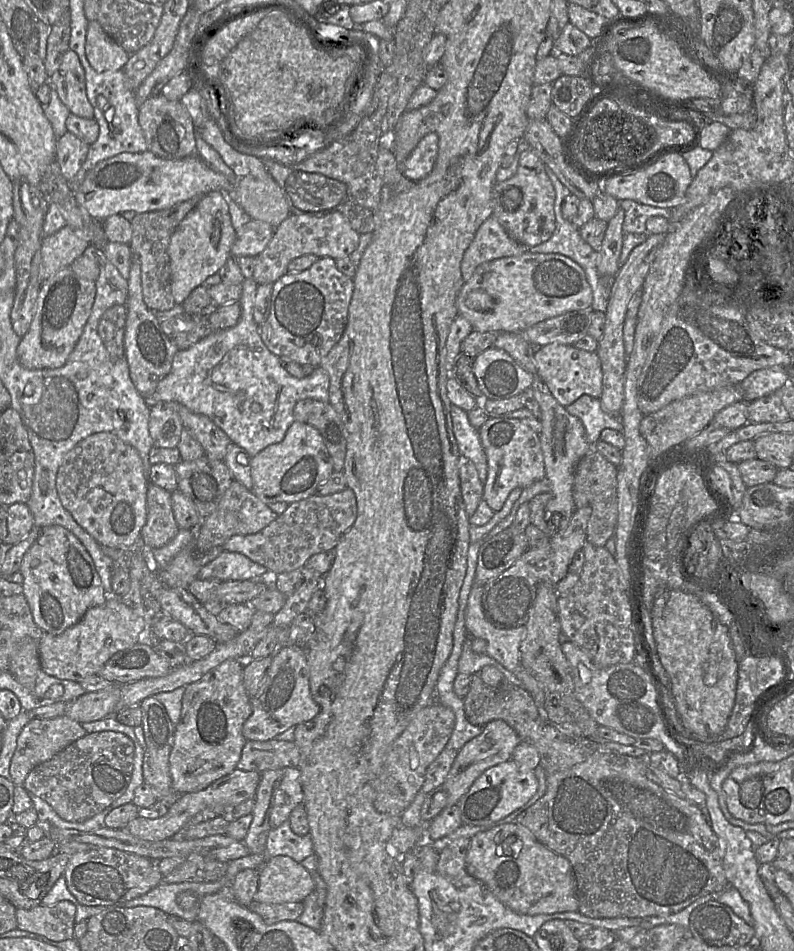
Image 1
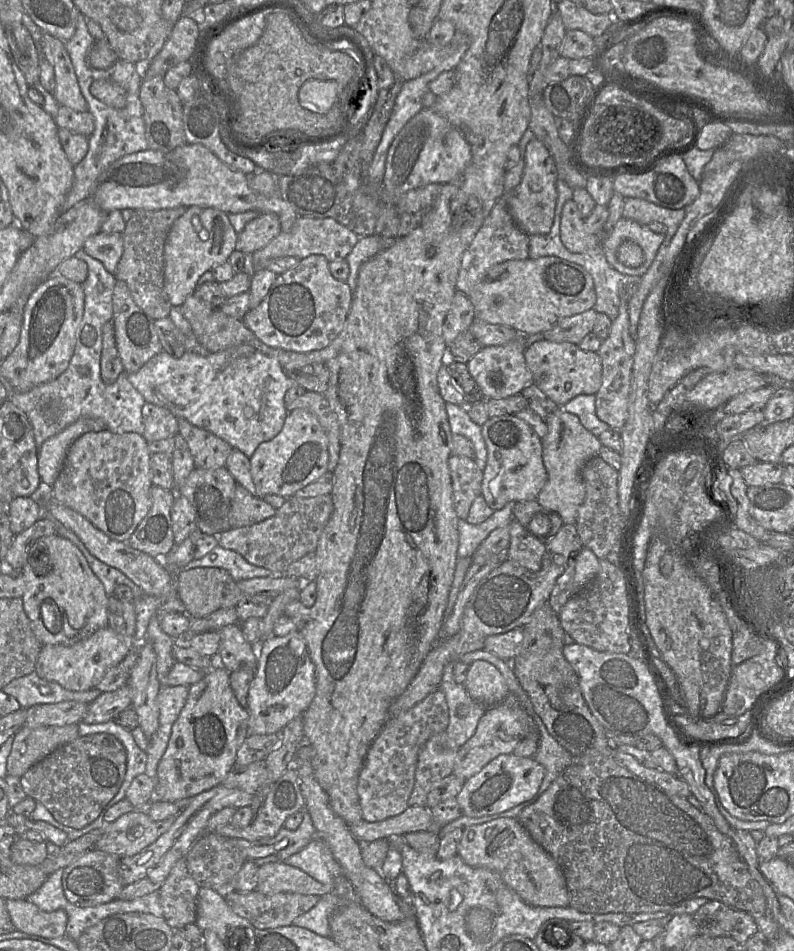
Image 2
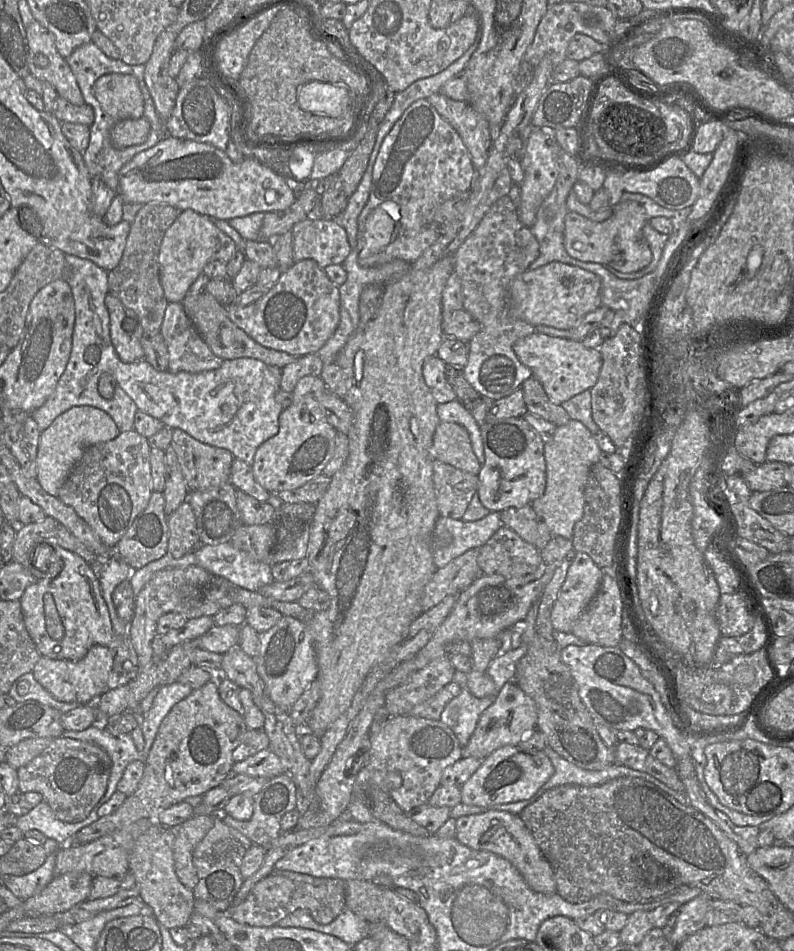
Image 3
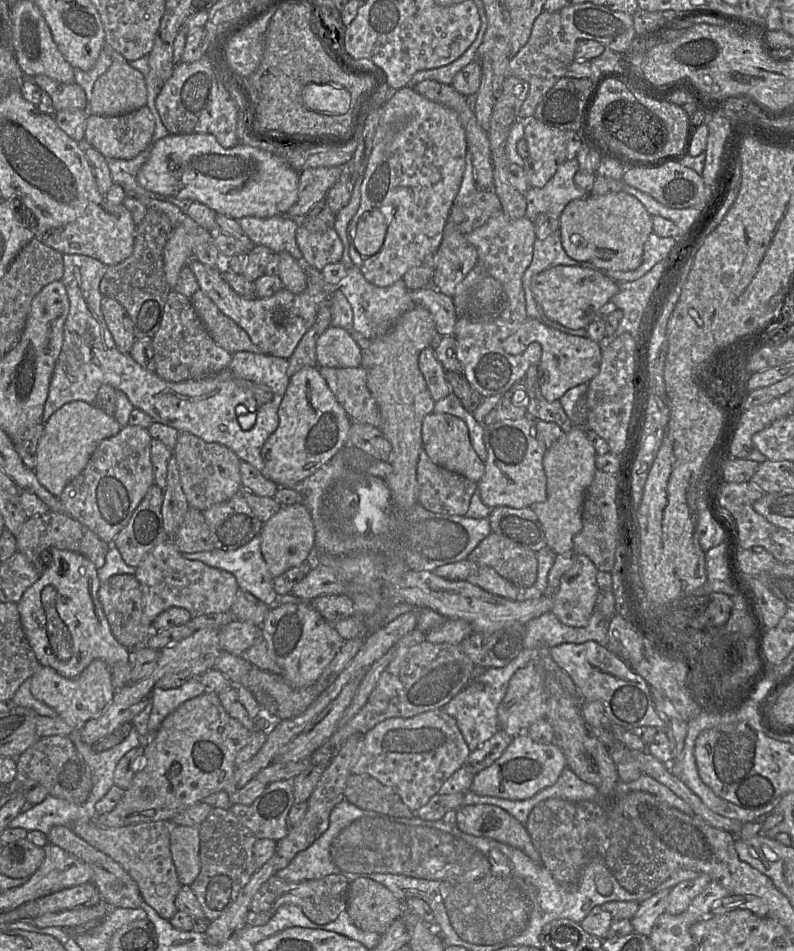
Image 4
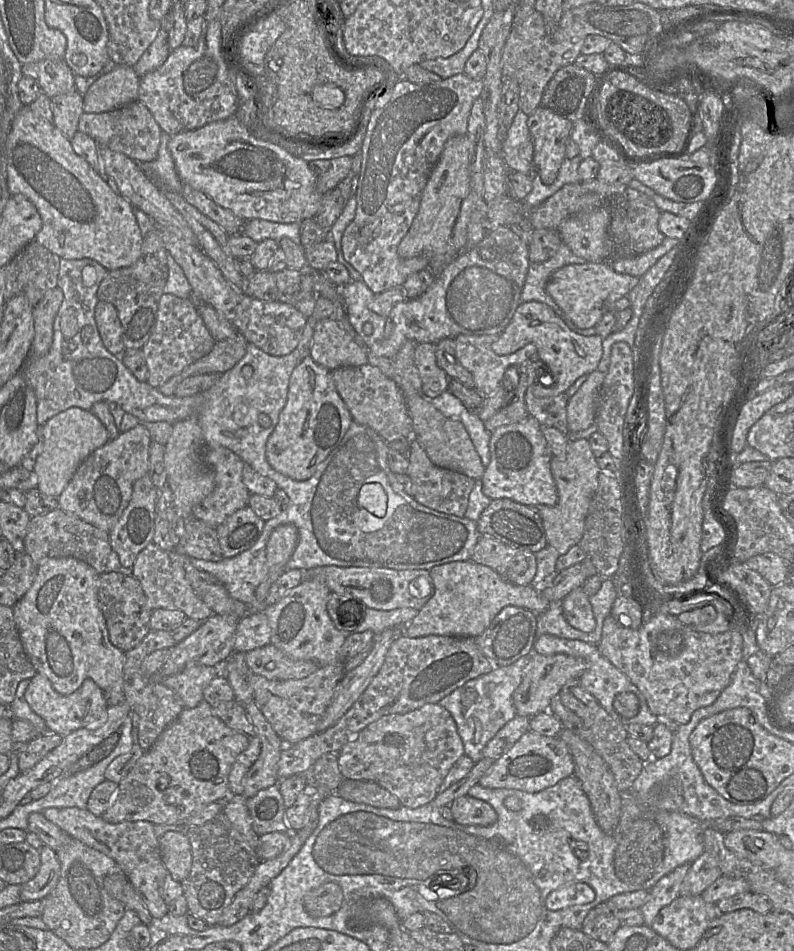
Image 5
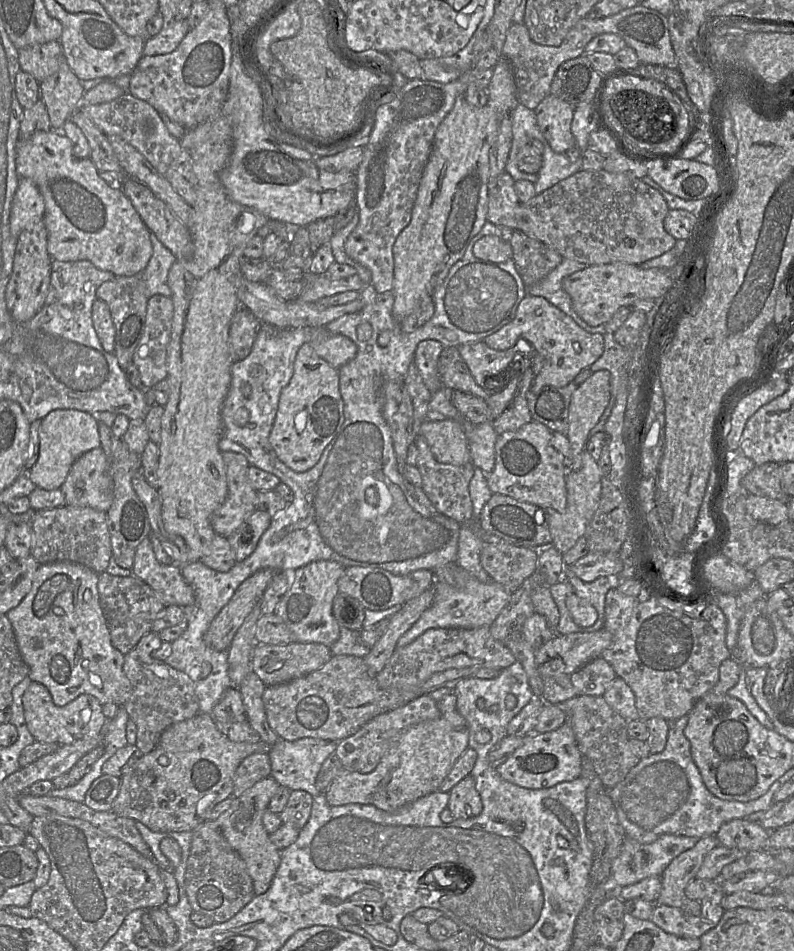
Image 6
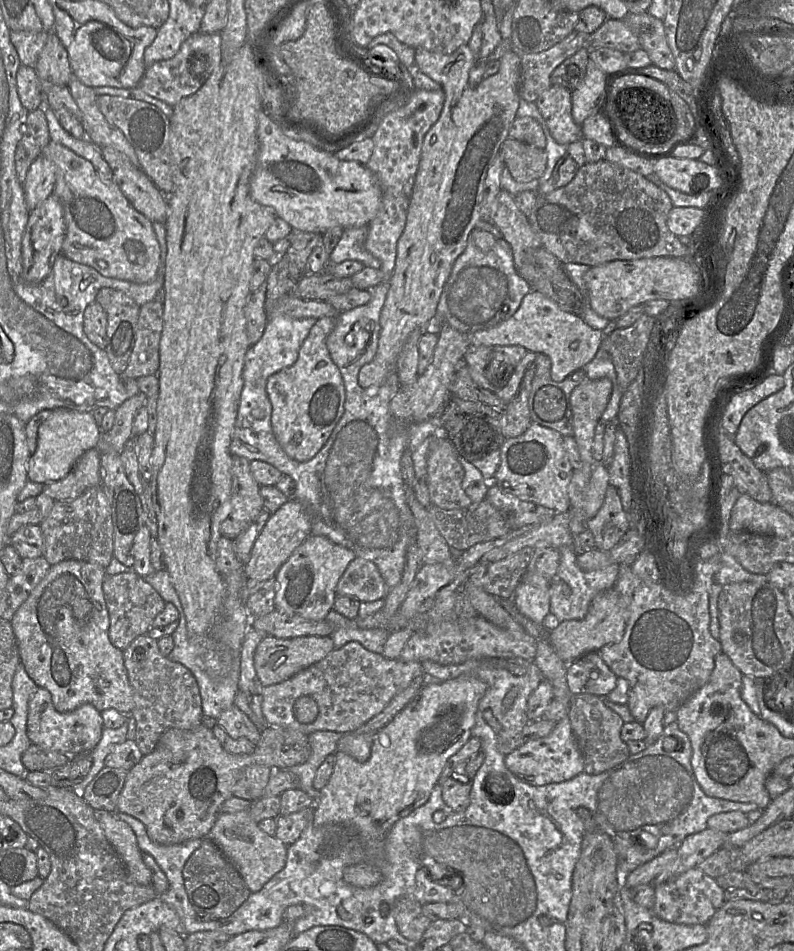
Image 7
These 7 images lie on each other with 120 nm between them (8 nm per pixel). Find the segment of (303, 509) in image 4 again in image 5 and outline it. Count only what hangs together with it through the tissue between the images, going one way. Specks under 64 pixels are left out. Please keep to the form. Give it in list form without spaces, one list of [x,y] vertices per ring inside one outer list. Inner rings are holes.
[[[293,524],[277,526],[271,532],[266,544],[269,571],[255,590],[259,602],[265,602],[270,586],[287,570],[286,564],[298,543],[298,529]]]

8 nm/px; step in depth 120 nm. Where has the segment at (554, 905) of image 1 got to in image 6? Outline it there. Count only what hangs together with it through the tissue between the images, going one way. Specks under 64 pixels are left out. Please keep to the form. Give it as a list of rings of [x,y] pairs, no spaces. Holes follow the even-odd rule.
[[[471,774],[450,790],[447,808],[454,819],[473,818],[482,812],[483,803],[475,788],[475,779]]]

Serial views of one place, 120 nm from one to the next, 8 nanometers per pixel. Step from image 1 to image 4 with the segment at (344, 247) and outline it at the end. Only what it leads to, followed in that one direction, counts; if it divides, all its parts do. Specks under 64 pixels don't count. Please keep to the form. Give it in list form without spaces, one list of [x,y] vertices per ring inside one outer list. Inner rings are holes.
[[[299,223],[296,241],[302,260],[319,271],[327,264],[338,263],[342,258],[343,243],[334,228],[315,233]]]

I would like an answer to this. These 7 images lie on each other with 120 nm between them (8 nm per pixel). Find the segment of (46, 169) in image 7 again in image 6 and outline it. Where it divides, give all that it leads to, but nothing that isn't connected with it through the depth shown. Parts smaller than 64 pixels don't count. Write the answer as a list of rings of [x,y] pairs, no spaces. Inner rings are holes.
[[[20,179],[10,211],[10,230],[18,239],[20,233],[43,220],[45,201],[35,183]]]

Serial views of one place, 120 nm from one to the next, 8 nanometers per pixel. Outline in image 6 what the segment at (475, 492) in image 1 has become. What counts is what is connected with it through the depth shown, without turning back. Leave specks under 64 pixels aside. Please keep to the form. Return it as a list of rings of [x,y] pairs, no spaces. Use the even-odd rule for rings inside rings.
[[[418,435],[413,443],[418,451],[416,467],[422,478],[421,488],[432,505],[439,513],[458,523],[470,520],[473,517],[473,505],[469,495],[469,483],[474,474],[473,464],[457,466],[438,462],[422,435]]]

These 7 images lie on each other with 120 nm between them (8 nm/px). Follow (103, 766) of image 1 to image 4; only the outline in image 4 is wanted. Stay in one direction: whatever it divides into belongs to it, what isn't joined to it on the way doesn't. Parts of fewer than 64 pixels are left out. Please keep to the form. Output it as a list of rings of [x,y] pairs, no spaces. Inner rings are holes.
[[[54,735],[40,738],[16,758],[20,790],[43,786],[49,795],[73,804],[84,803],[92,789],[92,775],[88,764],[68,736]]]

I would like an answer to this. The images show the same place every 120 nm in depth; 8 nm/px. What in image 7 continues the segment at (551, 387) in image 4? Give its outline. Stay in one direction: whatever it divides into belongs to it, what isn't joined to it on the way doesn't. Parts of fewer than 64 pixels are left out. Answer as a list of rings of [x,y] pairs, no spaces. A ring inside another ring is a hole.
[[[532,289],[509,319],[488,329],[470,335],[474,346],[523,346],[530,352],[544,353],[551,359],[551,377],[563,381],[572,372],[584,368],[596,356],[601,347],[604,332],[590,327],[577,314],[561,308],[556,302]]]

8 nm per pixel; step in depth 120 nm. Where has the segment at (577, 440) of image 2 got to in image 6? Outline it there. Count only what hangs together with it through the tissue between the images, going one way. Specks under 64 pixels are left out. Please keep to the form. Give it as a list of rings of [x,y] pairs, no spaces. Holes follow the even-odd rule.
[[[585,449],[581,454],[581,466],[578,470],[567,470],[565,483],[567,506],[564,511],[548,510],[548,526],[553,546],[562,554],[571,549],[577,540],[584,536],[595,511],[598,508],[603,471],[591,454]]]

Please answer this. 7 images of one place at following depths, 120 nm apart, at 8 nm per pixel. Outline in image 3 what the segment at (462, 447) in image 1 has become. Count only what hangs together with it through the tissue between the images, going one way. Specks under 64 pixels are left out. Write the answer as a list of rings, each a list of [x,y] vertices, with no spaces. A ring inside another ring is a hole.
[[[455,399],[447,403],[437,404],[437,414],[441,422],[454,422],[463,426],[469,433],[474,453],[478,461],[483,465],[485,462],[485,453],[481,426],[467,410],[462,403]]]

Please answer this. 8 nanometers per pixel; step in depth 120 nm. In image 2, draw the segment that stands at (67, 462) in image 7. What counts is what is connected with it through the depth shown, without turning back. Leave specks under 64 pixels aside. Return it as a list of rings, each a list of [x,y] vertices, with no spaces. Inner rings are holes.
[[[81,417],[57,435],[47,439],[38,451],[38,474],[41,483],[53,486],[57,480],[69,447],[81,435],[87,432],[106,430],[101,419]]]

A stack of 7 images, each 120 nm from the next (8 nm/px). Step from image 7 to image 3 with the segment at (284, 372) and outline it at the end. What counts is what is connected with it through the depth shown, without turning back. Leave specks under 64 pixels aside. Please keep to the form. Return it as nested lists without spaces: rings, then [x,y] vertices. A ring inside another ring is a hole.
[[[304,376],[292,391],[293,400],[279,418],[279,431],[257,449],[251,465],[255,480],[271,494],[294,490],[322,474],[331,460],[337,430],[329,423],[314,392],[326,389],[320,376]]]

